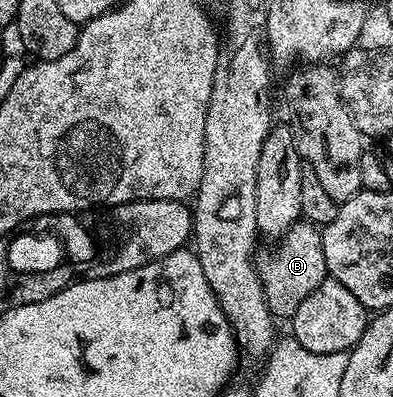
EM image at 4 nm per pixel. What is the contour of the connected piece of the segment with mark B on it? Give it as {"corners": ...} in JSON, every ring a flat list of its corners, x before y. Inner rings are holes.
{"corners":[[300,221,293,224,274,247,275,252,264,263,262,260,257,270,271,314,276,320,287,321,293,313,297,313,301,301,305,301,305,297,309,297,309,293,313,293,313,289,317,289,328,278,323,233,316,224]]}

